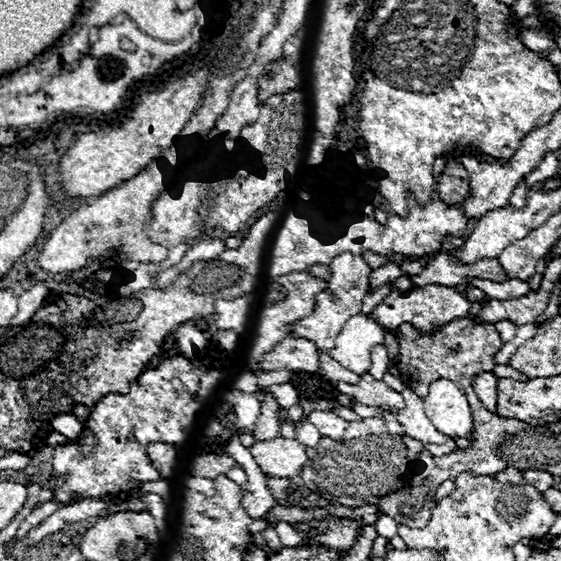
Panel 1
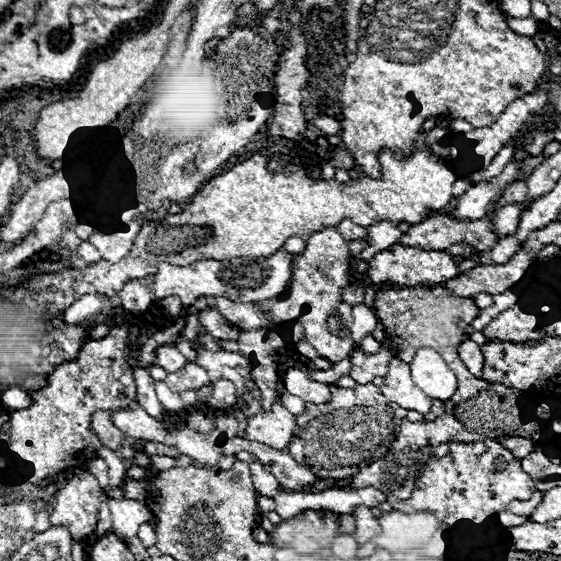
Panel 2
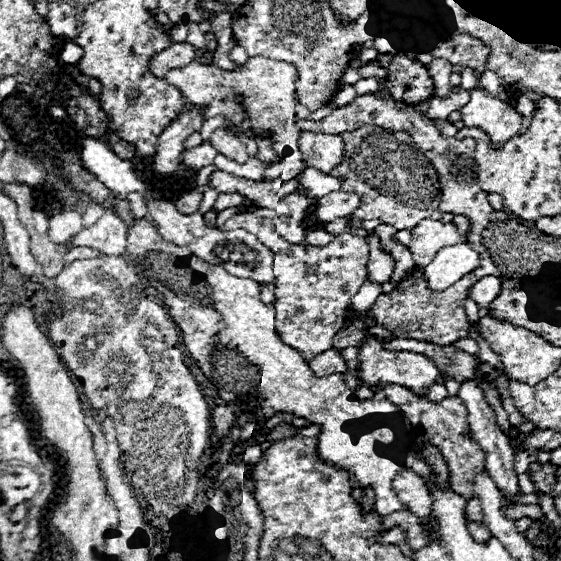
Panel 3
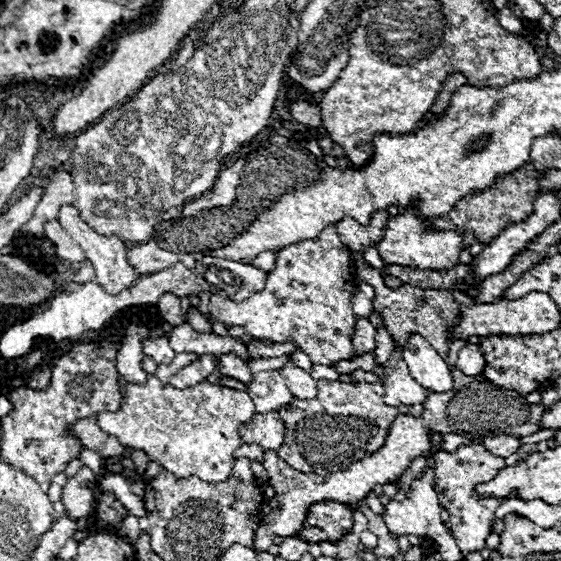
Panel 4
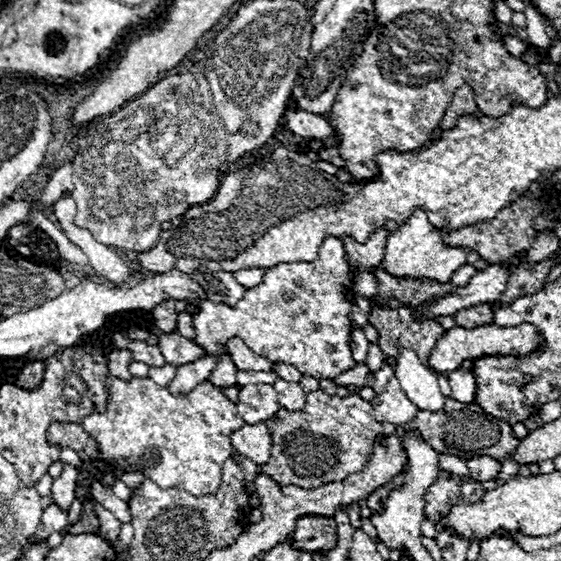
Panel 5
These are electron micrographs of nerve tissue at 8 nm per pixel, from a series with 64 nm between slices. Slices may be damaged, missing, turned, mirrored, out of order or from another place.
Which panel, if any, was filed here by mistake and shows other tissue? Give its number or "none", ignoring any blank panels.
none

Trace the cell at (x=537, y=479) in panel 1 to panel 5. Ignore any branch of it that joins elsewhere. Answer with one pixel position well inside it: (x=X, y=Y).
(x=480, y=469)

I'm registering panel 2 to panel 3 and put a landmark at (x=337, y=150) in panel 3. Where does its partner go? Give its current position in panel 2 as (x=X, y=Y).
(x=281, y=434)

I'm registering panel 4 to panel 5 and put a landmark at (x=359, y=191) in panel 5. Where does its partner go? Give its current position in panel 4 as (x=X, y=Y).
(x=355, y=174)

